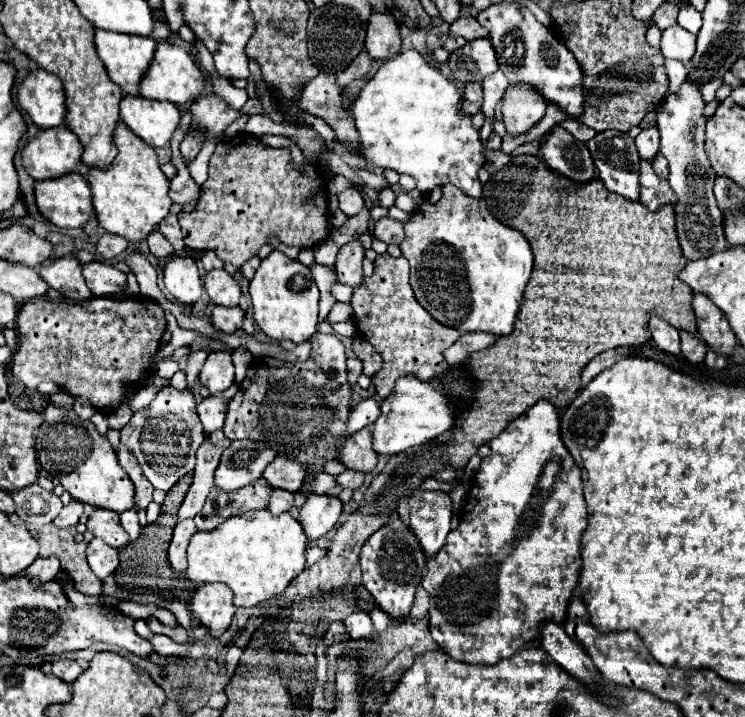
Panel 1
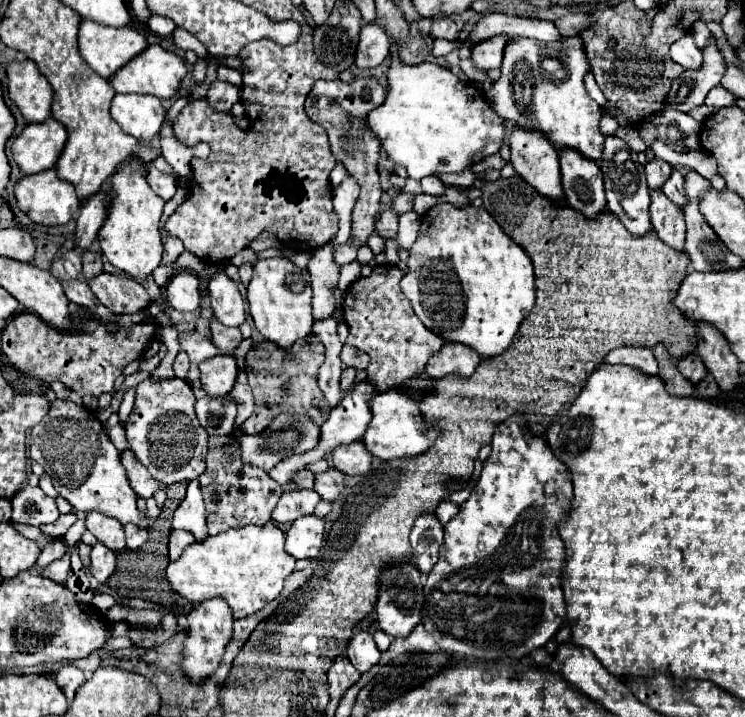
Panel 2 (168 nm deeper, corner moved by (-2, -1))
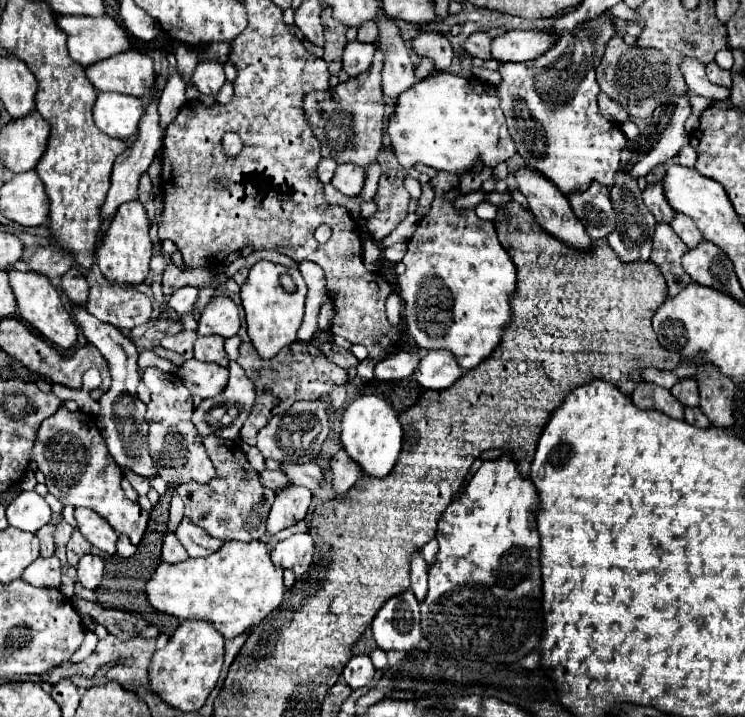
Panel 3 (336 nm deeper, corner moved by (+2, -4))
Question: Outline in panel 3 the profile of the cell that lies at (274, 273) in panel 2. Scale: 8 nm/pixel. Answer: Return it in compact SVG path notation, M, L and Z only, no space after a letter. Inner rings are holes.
M257 261L249 269L247 283L241 287L241 303L245 309L249 339L263 359L275 357L283 347L297 341L297 331L303 323L305 293L307 285L299 269L271 261Z

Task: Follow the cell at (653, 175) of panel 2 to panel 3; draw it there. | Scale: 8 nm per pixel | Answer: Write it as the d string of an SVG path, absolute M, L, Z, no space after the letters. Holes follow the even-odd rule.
M661 181L651 183L643 191L643 201L645 201L647 209L655 215L657 221L667 221L669 223L671 217L673 217L673 209L669 209L669 203L665 201L663 191L665 189L661 189Z

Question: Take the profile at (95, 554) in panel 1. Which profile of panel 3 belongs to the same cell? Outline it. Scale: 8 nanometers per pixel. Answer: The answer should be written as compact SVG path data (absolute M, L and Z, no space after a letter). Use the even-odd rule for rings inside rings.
M83 555L77 565L79 583L85 589L97 589L103 579L103 559L99 555Z

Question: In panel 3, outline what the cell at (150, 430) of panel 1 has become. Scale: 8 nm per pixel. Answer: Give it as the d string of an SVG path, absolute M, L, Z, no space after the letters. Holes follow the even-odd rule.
M157 367L145 369L143 377L147 389L151 391L151 401L145 415L145 421L151 421L151 457L157 461L157 465L161 465L161 479L167 481L169 487L189 481L207 483L215 475L215 469L205 453L201 435L191 421L193 397L189 389L185 389L185 383L177 375L163 373Z

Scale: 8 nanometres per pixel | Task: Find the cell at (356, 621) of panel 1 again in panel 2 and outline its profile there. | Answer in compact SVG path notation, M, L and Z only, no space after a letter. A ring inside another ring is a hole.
M361 630L353 636L353 640L347 646L347 658L359 672L369 672L381 658L381 652L377 650L373 636L367 630Z

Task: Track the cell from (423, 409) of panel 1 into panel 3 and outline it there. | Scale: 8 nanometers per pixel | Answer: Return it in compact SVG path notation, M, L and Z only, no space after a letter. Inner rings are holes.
M361 395L347 405L341 417L341 441L353 461L373 477L385 477L397 463L403 445L403 427L397 411L381 397Z

